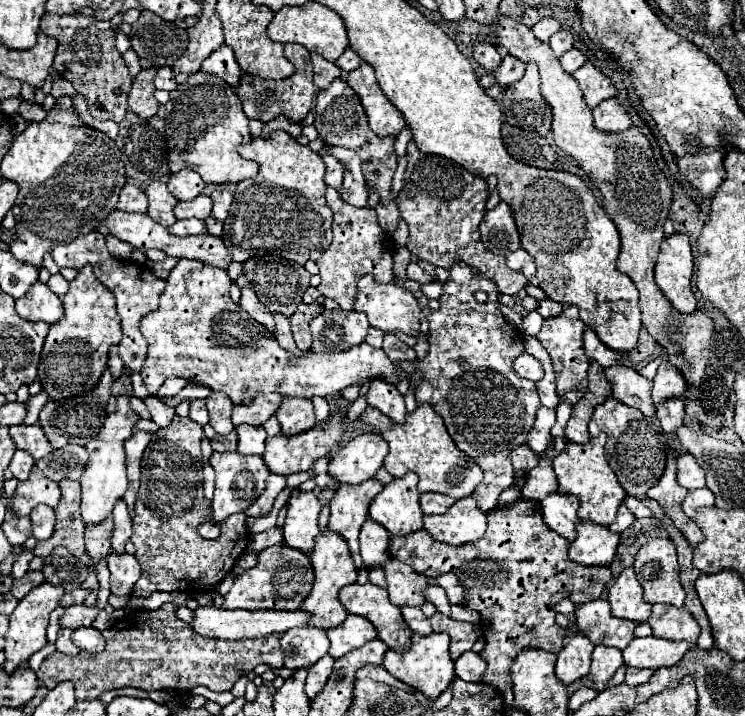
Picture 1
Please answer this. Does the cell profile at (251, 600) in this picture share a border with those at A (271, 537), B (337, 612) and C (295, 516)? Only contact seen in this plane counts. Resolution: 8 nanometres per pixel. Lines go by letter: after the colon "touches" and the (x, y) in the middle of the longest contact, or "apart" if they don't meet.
A: touches (269, 546)
B: touches (311, 584)
C: touches (294, 548)

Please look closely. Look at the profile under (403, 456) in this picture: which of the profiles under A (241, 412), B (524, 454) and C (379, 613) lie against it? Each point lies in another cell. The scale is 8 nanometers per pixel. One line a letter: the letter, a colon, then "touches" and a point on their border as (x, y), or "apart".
A: apart
B: apart
C: apart

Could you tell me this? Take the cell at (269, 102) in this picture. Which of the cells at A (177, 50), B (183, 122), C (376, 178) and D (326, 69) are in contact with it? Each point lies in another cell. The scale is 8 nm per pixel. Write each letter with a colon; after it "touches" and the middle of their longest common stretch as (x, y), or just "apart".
A: apart
B: touches (241, 103)
C: touches (314, 99)
D: touches (312, 72)

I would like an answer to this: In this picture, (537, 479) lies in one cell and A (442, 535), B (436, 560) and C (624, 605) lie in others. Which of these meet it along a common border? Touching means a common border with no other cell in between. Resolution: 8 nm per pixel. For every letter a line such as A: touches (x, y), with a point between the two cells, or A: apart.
A: apart
B: touches (530, 499)
C: apart

